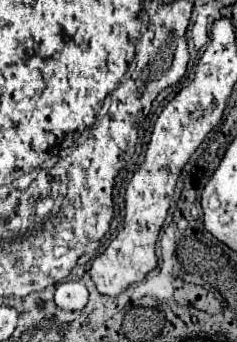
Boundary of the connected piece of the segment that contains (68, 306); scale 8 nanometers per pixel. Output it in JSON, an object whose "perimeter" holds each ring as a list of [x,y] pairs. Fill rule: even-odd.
{"perimeter":[[[65,281],[57,285],[55,303],[65,311],[79,311],[87,305],[87,287],[81,281]]]}

